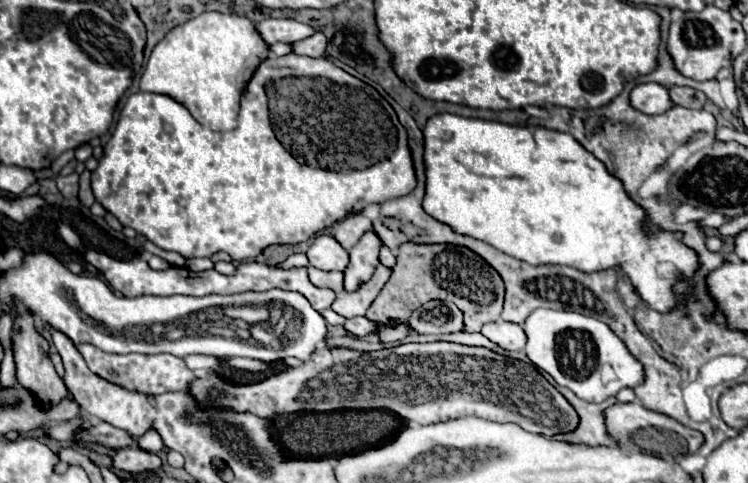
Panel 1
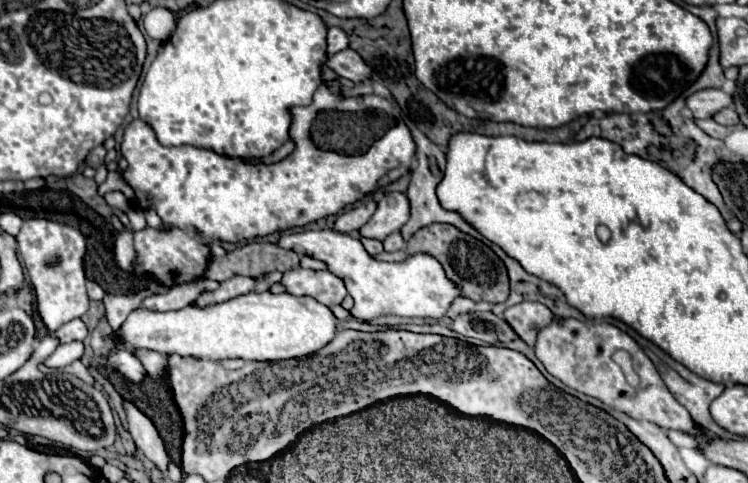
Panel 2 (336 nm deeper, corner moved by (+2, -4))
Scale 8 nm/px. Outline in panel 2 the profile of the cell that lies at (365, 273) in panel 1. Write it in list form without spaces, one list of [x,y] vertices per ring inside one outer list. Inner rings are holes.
[[[388,192],[378,202],[378,210],[368,220],[368,224],[360,228],[360,236],[384,240],[388,234],[400,230],[406,224],[408,216],[410,216],[410,208],[408,208],[406,194]]]

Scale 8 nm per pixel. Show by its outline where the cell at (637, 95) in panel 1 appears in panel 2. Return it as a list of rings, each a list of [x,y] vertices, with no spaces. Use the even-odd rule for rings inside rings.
[[[700,90],[686,98],[686,108],[694,114],[694,118],[710,118],[720,108],[732,104],[732,96],[722,90]]]

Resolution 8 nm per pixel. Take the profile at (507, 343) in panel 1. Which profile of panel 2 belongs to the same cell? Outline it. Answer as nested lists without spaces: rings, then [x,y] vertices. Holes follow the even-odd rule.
[[[524,302],[510,306],[504,310],[502,316],[528,346],[534,346],[536,332],[554,320],[552,312],[540,302]]]

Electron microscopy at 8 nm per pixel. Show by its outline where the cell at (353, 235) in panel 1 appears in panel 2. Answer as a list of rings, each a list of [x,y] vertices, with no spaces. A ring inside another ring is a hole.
[[[364,202],[360,206],[354,206],[348,212],[340,214],[334,226],[336,226],[338,232],[354,234],[354,232],[358,232],[370,220],[370,216],[374,214],[374,210],[376,210],[376,202]]]

